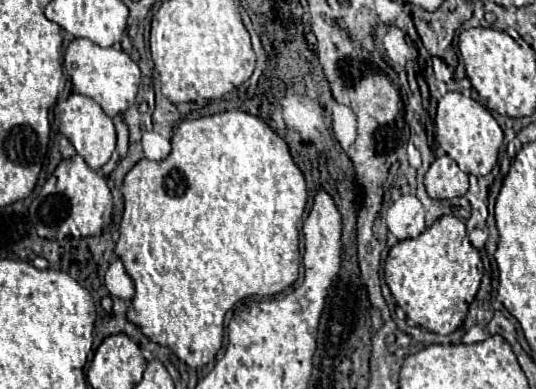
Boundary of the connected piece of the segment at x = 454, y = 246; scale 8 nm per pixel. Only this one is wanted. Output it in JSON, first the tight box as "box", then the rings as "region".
{"box":[385,216,483,334],"region":[[[441,216],[433,226],[421,232],[417,238],[397,242],[389,250],[389,256],[385,260],[385,282],[395,302],[405,310],[407,318],[411,318],[417,326],[425,326],[435,334],[451,334],[463,324],[467,316],[467,308],[479,290],[481,276],[483,276],[483,262],[479,258],[479,252],[477,248],[471,246],[465,232],[465,224],[455,216]]]}

